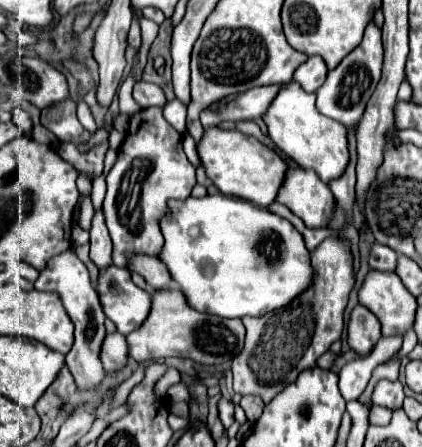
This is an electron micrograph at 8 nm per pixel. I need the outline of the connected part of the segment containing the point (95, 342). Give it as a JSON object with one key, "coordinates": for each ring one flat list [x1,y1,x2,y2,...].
{"coordinates":[[67,249,47,261,47,265,39,271,39,277,34,282,34,289,57,293,75,327,75,341,73,341,71,351,67,353,67,365,75,377,77,387,91,389,91,387,99,385,105,377,103,365,99,363,99,347,105,339,105,325,103,325,105,315,103,315,103,309,99,307,99,295,89,281,87,267,79,261,79,257,73,253,73,249]]}

